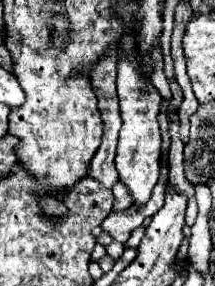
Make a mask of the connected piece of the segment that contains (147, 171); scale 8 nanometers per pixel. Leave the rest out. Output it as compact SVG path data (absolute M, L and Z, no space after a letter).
M120 58L118 62L118 100L120 100L120 116L122 116L122 130L120 142L116 152L116 170L120 174L120 182L130 190L134 198L134 206L144 206L150 200L152 188L158 182L160 174L160 126L158 126L158 108L160 108L160 94L154 88L148 88L138 70L126 60Z

